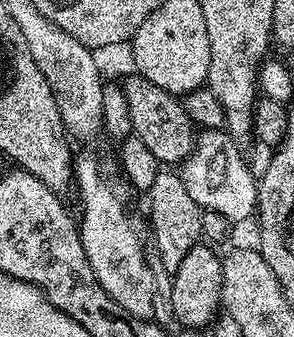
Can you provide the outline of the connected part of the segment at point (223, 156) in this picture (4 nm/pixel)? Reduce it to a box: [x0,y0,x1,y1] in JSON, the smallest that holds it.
[179,128,257,222]

